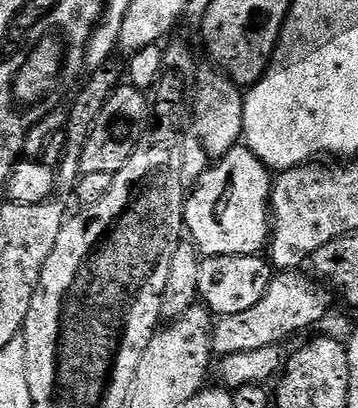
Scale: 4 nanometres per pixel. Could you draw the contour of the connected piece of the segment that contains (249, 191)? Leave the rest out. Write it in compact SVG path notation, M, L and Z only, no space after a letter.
M239 144L233 147L229 154L224 158L219 159L215 164L209 165L205 174L201 176L200 181L194 187L194 192L189 193L186 198L186 205L184 207L184 220L186 223L187 233L192 233L191 241L198 247L201 255L209 258L214 257L234 257L236 255L259 255L260 249L267 247L270 242L270 199L272 197L272 187L274 185L273 175L270 173L269 167L261 162L259 156L250 149L247 145Z

